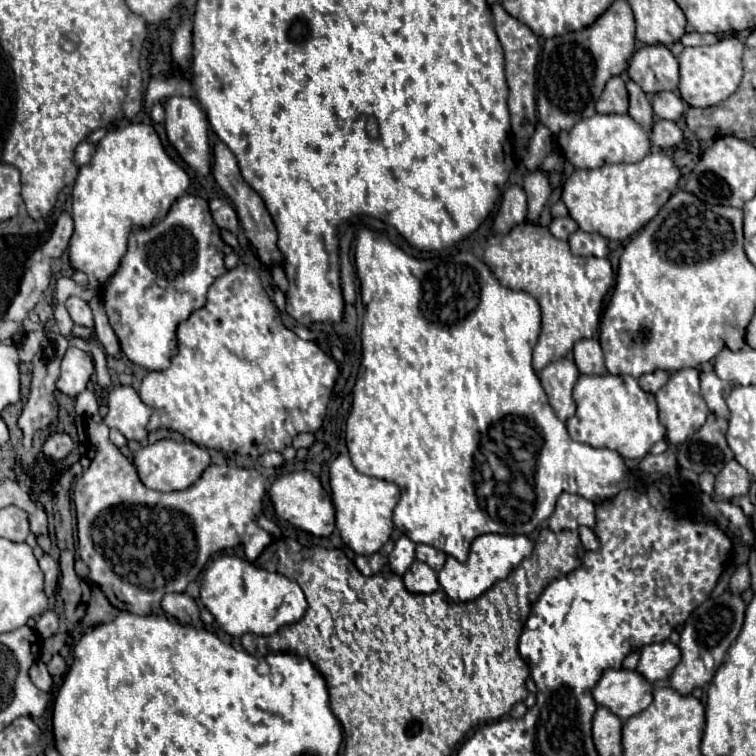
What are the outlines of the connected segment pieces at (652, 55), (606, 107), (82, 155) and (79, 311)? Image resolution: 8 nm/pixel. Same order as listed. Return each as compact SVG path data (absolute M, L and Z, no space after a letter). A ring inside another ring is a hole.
M643 46L629 62L629 78L635 80L643 92L657 94L663 90L677 90L679 64L667 46Z
M615 76L607 82L603 96L597 102L599 114L627 114L629 110L629 94L621 76Z
M83 142L83 144L79 144L79 148L77 148L77 152L75 152L75 164L77 164L77 166L83 166L85 162L89 162L91 156L93 156L93 152L95 152L95 146L97 146L97 144L93 144L93 142Z
M75 296L69 298L67 300L67 310L69 310L75 324L85 326L85 328L93 328L93 314L91 314L91 308L85 300L75 298Z

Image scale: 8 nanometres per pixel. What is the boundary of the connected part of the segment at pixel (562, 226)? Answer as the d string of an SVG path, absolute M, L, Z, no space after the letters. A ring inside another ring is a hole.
M565 216L565 218L555 218L555 220L551 222L549 228L551 228L551 234L553 234L555 238L559 238L559 240L567 240L569 234L573 234L573 232L577 230L577 224L573 222L573 218Z

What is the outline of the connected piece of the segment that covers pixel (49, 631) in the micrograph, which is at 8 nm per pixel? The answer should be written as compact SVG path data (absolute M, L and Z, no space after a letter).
M47 610L47 612L43 612L37 618L37 626L35 628L37 628L37 632L39 632L41 638L49 638L49 636L53 636L57 632L57 626L59 626L59 620L57 620L55 612Z

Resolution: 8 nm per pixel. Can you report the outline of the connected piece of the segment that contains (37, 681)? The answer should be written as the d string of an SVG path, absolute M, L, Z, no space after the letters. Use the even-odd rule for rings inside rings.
M35 662L33 666L31 666L31 670L29 670L29 678L31 678L31 682L39 688L39 690L43 690L43 692L49 692L49 688L51 688L51 676L49 676L49 672L47 672L47 666L45 666L45 662Z

